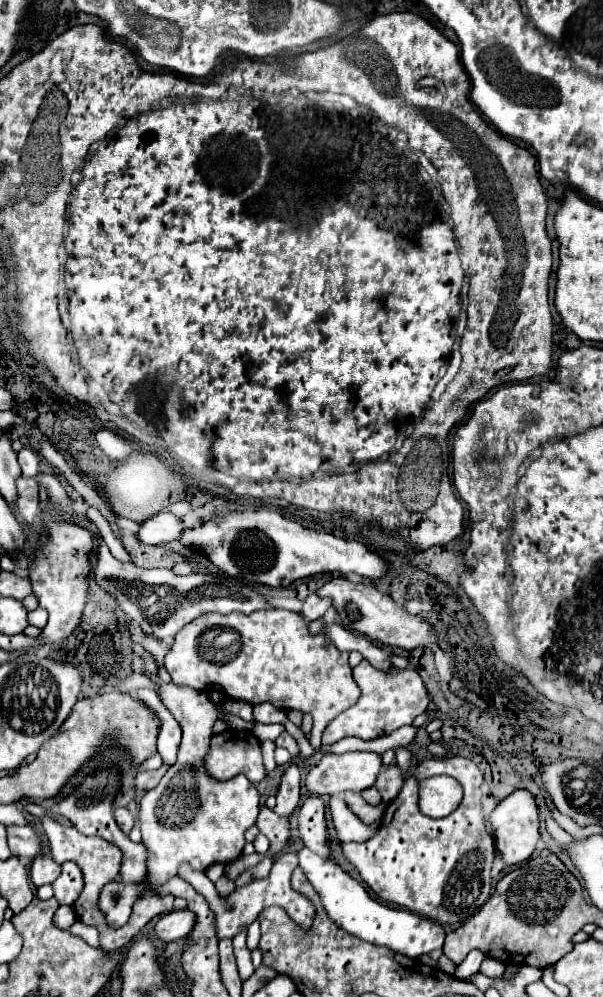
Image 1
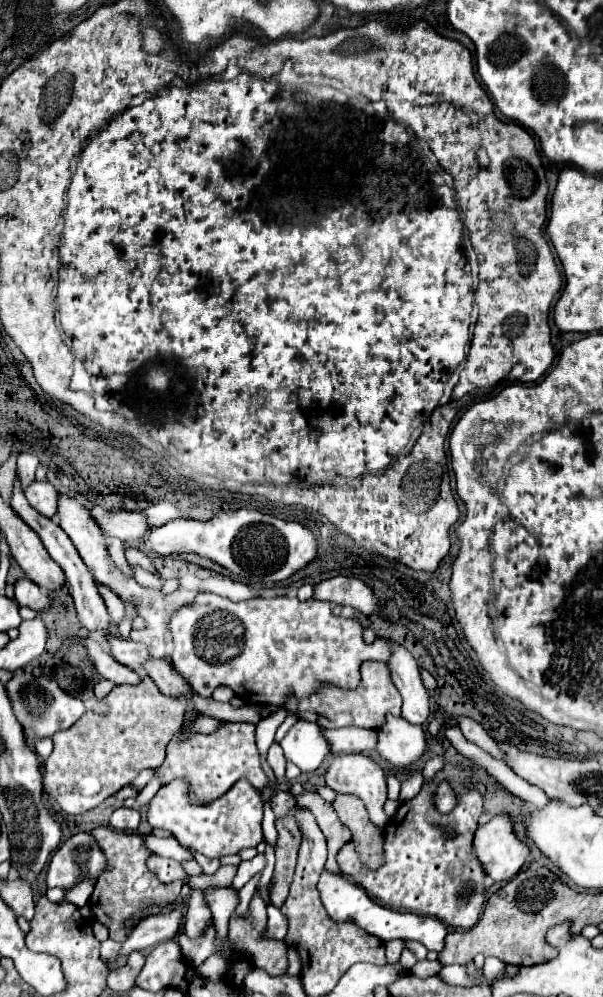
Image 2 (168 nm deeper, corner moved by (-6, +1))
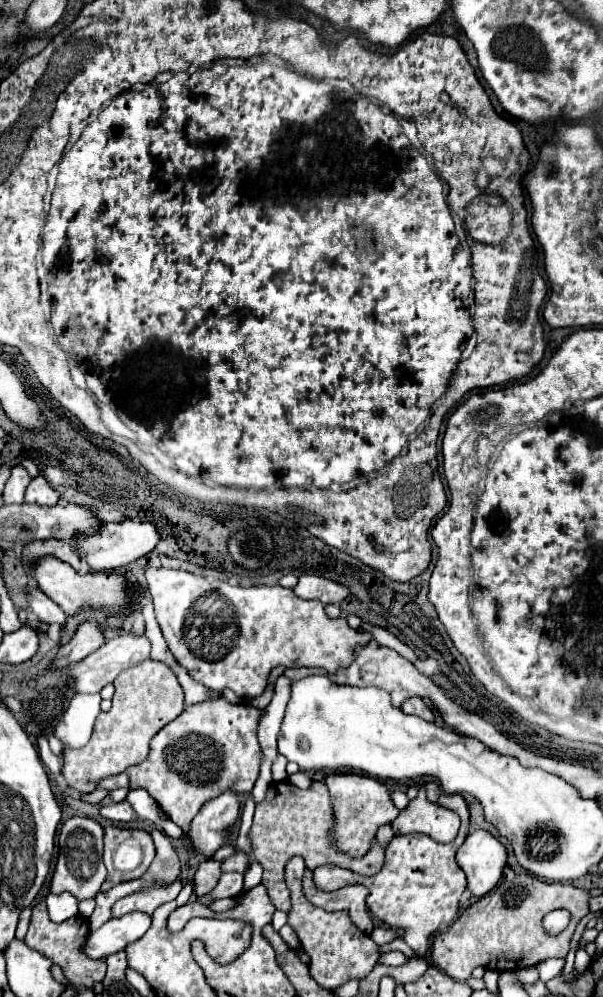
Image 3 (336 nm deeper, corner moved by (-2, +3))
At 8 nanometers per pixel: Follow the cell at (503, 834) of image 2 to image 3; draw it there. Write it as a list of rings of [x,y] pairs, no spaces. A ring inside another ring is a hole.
[[[476,830],[468,834],[464,844],[458,848],[456,862],[466,874],[466,888],[470,890],[472,898],[482,898],[494,890],[502,878],[506,848],[496,836],[488,834],[486,830]]]

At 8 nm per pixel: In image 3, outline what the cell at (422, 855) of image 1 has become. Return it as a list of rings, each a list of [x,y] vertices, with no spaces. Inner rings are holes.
[[[438,782],[426,784],[426,796],[430,802],[436,802],[444,808],[454,810],[460,820],[460,832],[450,844],[440,844],[426,834],[408,834],[408,836],[394,836],[390,846],[386,848],[386,864],[374,876],[358,876],[350,870],[338,868],[334,864],[314,868],[314,884],[318,890],[334,892],[338,886],[352,886],[362,884],[368,888],[366,908],[368,912],[384,926],[392,930],[400,930],[404,942],[414,950],[416,956],[424,956],[428,950],[430,936],[438,932],[442,926],[452,924],[458,918],[458,898],[466,890],[466,874],[462,868],[456,866],[456,850],[462,846],[468,834],[468,806],[460,794],[446,794]]]

